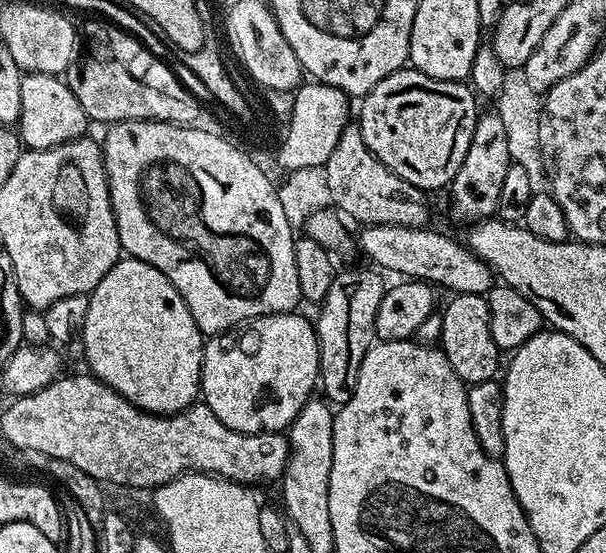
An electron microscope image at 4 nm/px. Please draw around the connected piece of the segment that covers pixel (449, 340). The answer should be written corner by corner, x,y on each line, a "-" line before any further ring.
473,293
452,294
450,298
447,308
441,311
443,320
439,343
449,365
453,365
453,373
457,373
457,377
461,377
461,381
468,385
495,379
501,371
501,352
493,341
493,329
489,329
489,305
486,298

